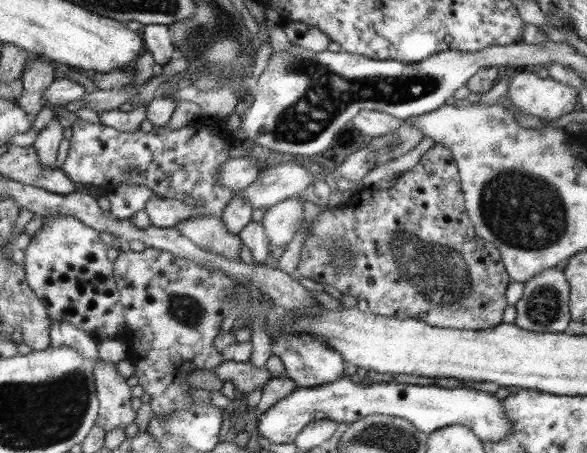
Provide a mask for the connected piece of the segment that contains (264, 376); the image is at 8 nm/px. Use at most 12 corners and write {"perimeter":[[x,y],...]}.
{"perimeter":[[226,360],[212,372],[220,382],[248,396],[264,390],[270,380],[266,368]]}

